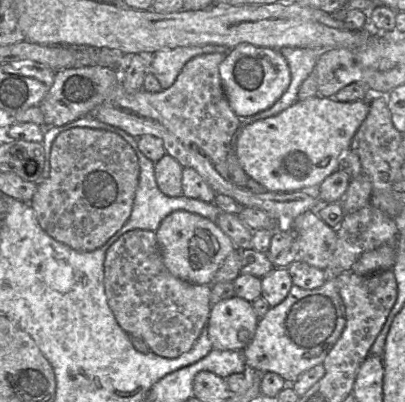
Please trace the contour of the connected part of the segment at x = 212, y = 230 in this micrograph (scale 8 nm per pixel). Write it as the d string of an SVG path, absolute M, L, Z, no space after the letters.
M185 210L170 213L155 232L163 262L169 272L181 280L195 284L212 285L216 271L236 248L232 239L215 221Z

